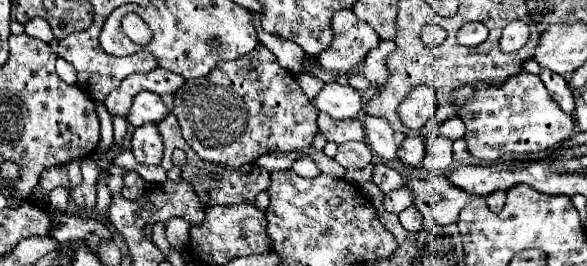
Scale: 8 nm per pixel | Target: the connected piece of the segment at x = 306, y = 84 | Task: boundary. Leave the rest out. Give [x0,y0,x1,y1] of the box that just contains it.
[294,74,324,98]

